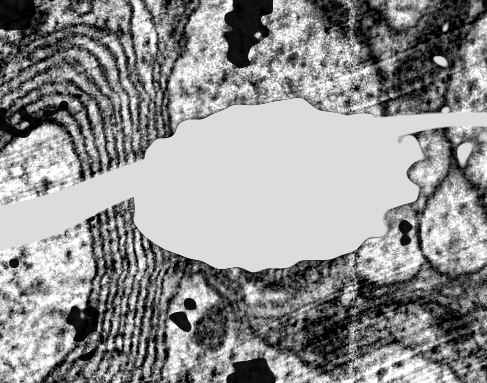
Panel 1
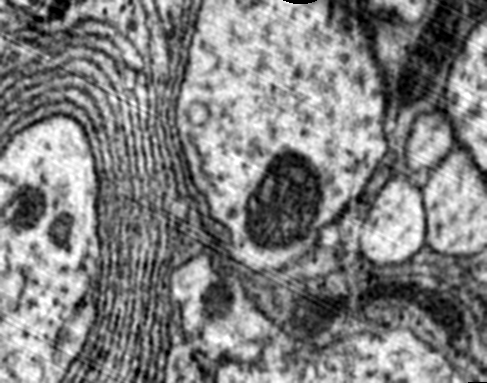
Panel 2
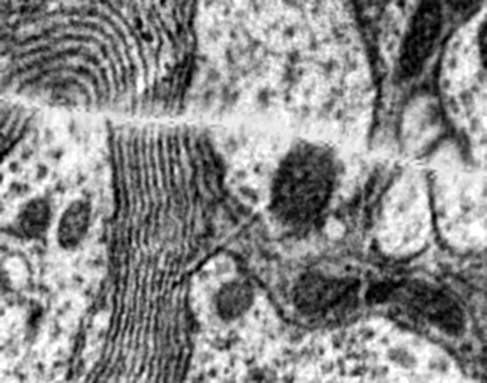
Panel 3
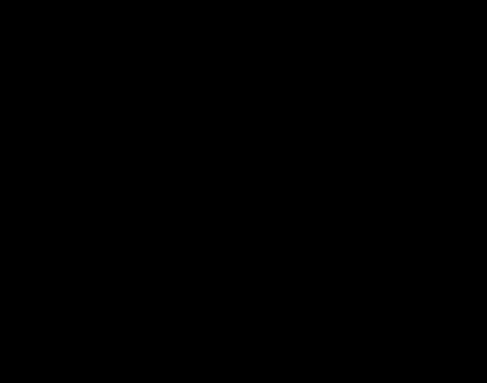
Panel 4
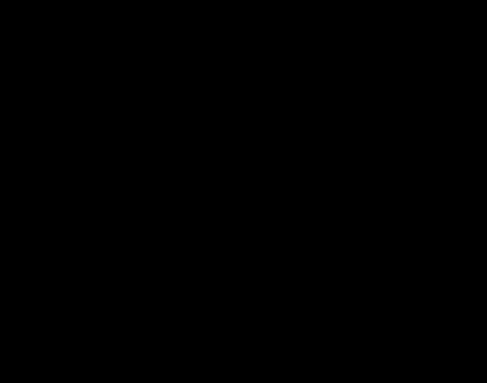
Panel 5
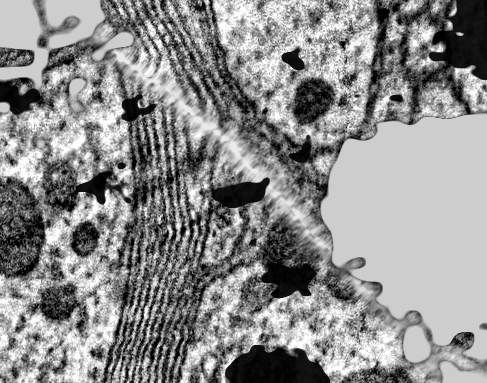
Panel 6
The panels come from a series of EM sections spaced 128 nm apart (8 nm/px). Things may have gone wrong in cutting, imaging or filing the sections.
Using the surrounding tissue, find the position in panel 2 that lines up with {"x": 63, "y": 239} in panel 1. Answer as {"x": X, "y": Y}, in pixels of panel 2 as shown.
{"x": 60, "y": 218}

